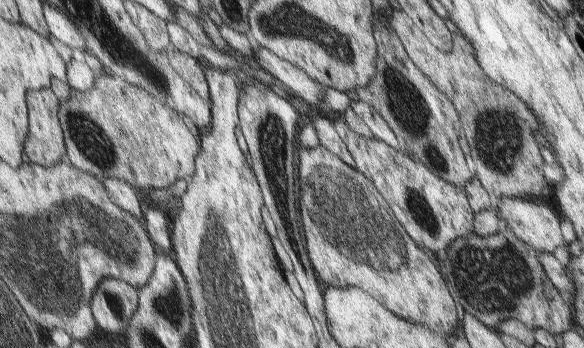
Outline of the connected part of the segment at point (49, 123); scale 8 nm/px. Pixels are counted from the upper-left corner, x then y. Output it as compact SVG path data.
M52 87L28 93L31 128L26 153L32 162L41 166L53 167L67 156L60 100Z

